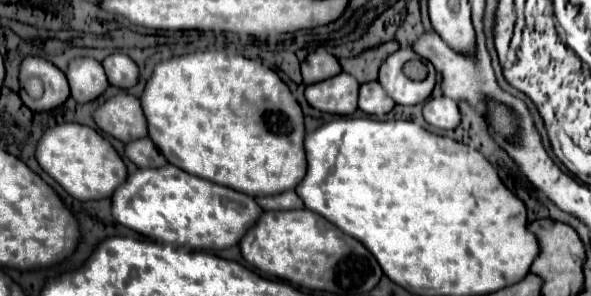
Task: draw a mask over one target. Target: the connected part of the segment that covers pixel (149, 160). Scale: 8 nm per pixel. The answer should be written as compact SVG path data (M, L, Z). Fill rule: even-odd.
M148 137L126 143L124 153L138 167L162 167L164 163L168 163L166 157L158 151L158 147Z

